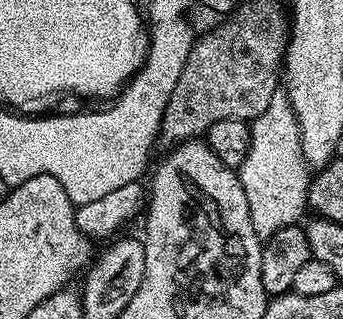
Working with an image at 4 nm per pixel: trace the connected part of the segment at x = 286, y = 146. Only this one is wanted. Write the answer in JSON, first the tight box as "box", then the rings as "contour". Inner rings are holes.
{"box":[237,93,312,240],"contour":[[[275,93],[273,100],[269,100],[269,108],[254,118],[250,127],[249,156],[245,156],[245,164],[239,166],[237,173],[241,188],[245,188],[245,200],[249,200],[253,232],[265,240],[273,236],[273,232],[281,232],[281,228],[297,226],[304,221],[303,213],[309,210],[307,189],[311,186],[312,175],[301,152],[299,121],[286,93]]]}

